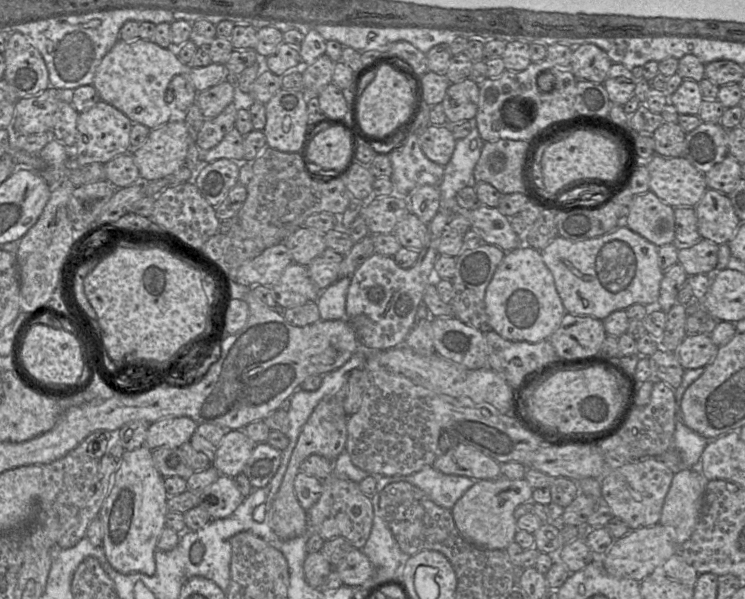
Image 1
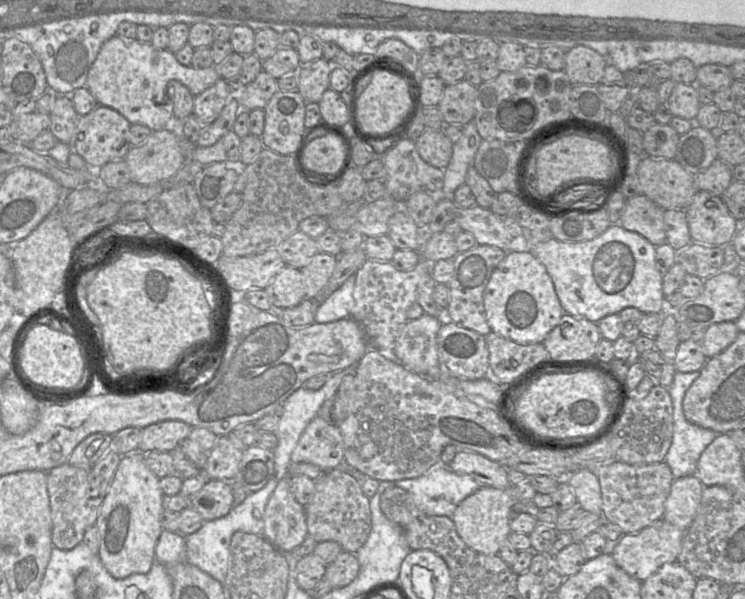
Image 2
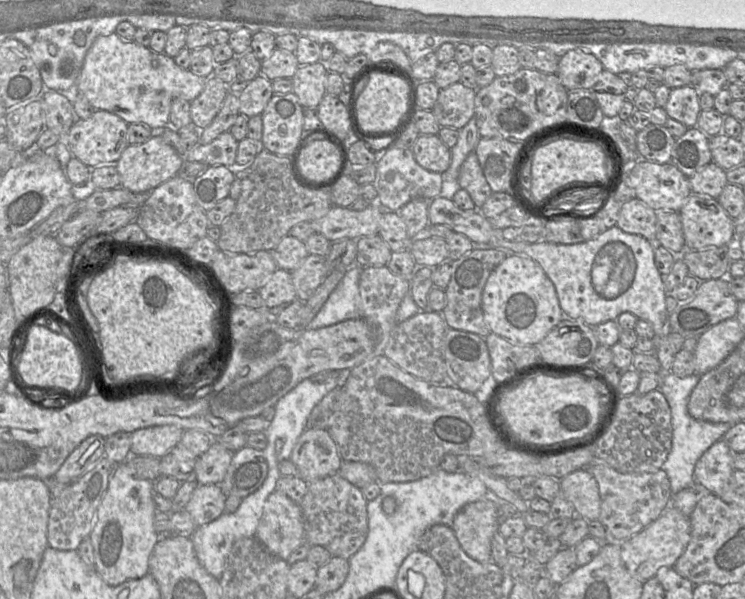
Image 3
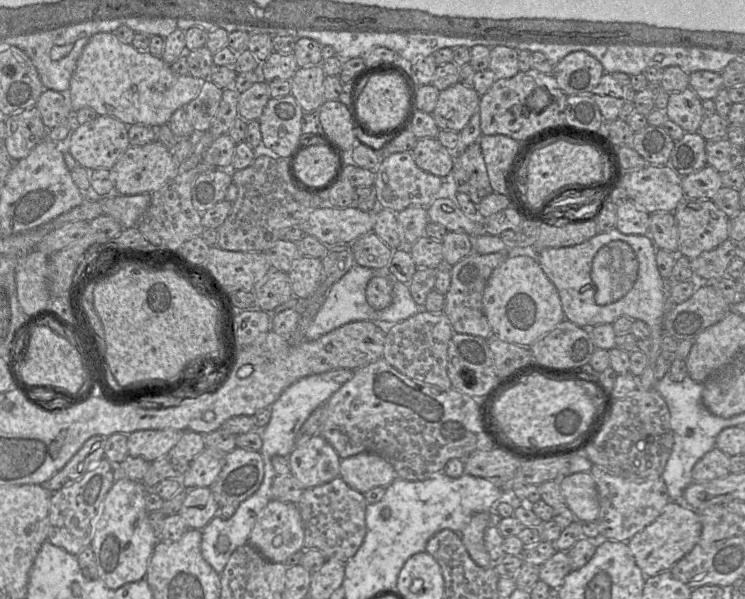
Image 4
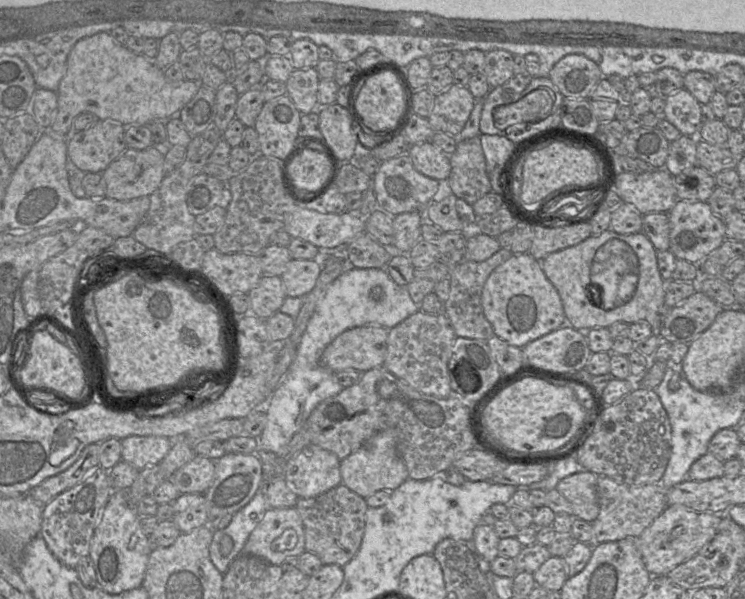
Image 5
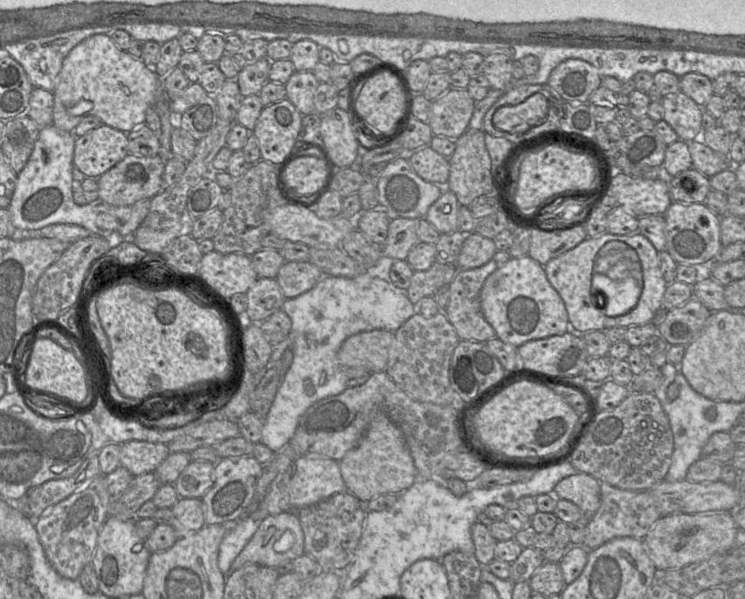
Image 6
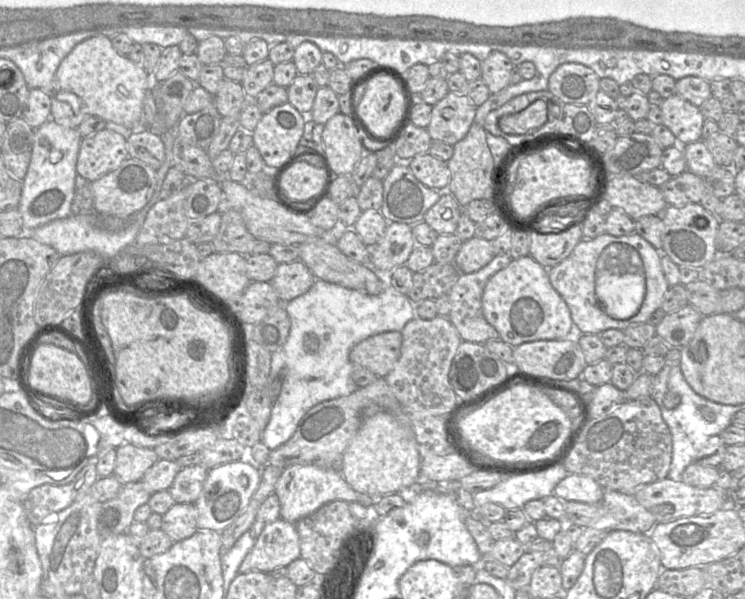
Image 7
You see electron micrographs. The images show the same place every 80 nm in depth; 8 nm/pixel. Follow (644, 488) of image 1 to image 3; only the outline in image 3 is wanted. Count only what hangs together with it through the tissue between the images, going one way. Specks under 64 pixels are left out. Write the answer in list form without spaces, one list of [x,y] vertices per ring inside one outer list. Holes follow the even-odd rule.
[[[594,462],[586,469],[598,484],[601,500],[598,520],[607,529],[609,541],[621,543],[639,533],[657,520],[670,505],[670,481],[662,469],[652,473],[620,473],[603,462]]]

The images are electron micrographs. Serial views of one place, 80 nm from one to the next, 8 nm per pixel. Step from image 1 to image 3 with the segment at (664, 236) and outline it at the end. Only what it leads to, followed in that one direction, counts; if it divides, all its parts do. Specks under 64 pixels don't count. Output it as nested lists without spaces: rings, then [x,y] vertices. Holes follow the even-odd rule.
[[[638,198],[621,205],[617,226],[626,233],[656,243],[657,212]]]

